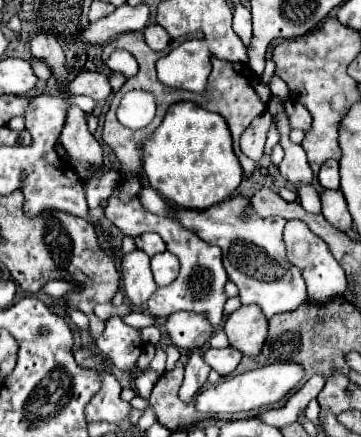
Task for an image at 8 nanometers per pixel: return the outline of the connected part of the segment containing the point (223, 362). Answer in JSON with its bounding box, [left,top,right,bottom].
[203,346,243,376]

